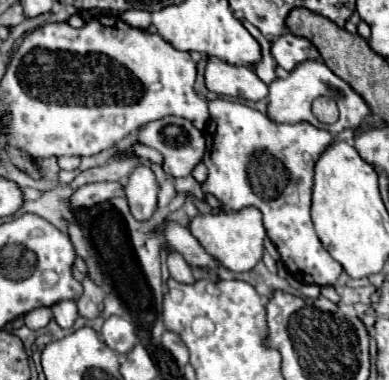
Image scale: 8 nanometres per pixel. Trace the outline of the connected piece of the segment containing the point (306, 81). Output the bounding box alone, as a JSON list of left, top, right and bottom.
[268,61,372,135]

